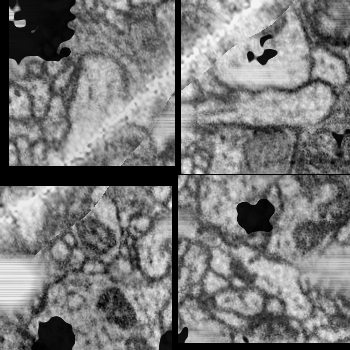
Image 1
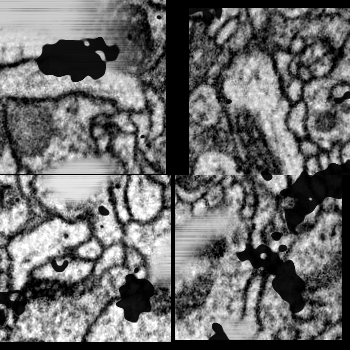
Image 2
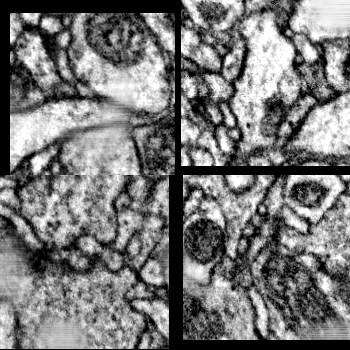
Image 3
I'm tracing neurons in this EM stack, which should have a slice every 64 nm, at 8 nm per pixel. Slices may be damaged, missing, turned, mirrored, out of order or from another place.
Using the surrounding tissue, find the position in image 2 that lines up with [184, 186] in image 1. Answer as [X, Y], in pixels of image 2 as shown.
[114, 158]

